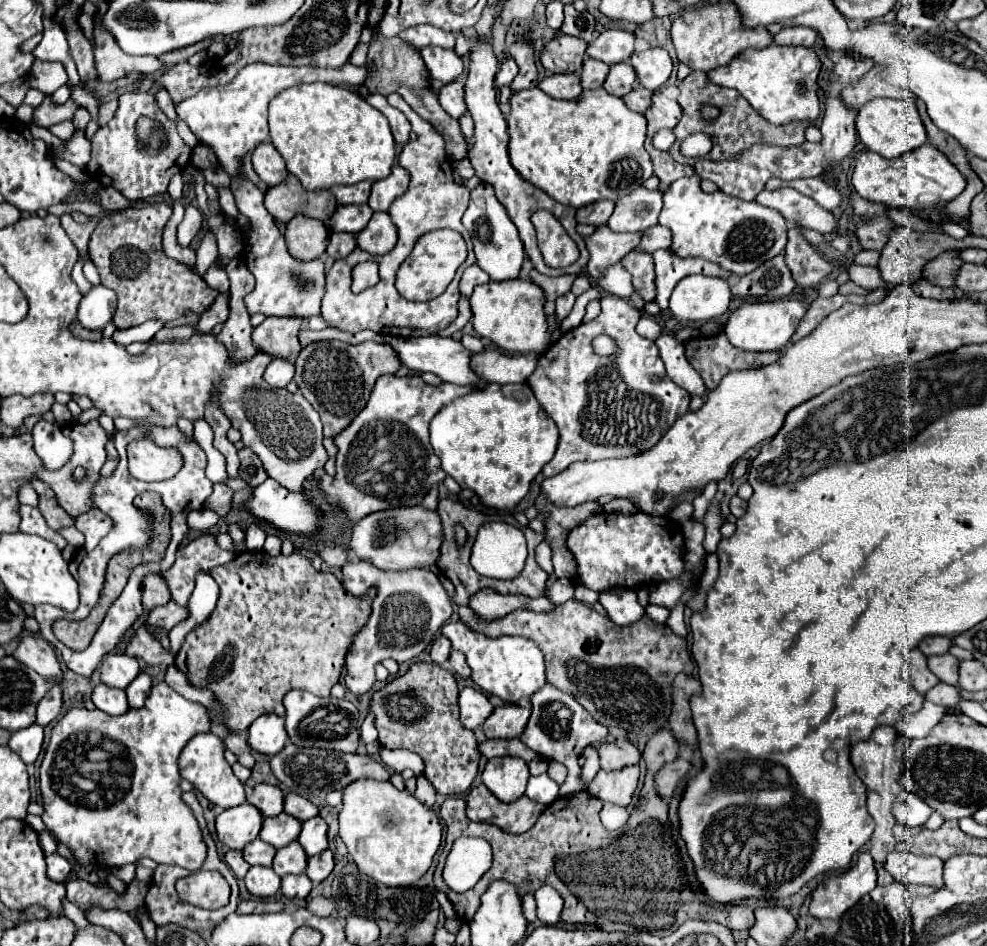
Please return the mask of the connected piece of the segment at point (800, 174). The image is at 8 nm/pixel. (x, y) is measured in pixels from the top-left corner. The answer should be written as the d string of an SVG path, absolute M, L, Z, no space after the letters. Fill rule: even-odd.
M828 88L826 90L826 100L824 100L824 116L822 116L822 144L800 144L800 146L790 146L790 148L780 148L780 146L752 146L744 154L740 154L736 160L698 160L694 164L694 172L698 178L712 180L720 190L724 190L730 196L742 198L742 200L754 200L758 192L764 190L764 184L770 178L780 178L780 180L796 180L796 178L814 178L822 176L830 170L830 166L840 164L844 156L848 156L856 144L856 126L854 118L856 112L848 108L838 90Z

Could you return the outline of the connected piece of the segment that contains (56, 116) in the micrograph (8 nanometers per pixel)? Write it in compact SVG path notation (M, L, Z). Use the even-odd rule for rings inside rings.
M48 94L48 96L42 100L42 104L36 106L34 124L36 124L36 126L42 126L42 128L50 128L50 126L54 126L54 124L58 124L58 122L64 122L64 120L72 118L74 112L76 112L76 108L78 108L78 106L76 106L72 100L64 102L62 106L54 106L52 96Z

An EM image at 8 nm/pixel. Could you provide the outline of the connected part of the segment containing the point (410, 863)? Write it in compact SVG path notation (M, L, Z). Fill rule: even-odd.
M360 780L344 788L340 838L362 874L384 886L402 888L418 882L430 868L442 840L442 826L434 810L418 802L414 794L396 790L390 782ZM382 792L386 792L384 798L380 798Z

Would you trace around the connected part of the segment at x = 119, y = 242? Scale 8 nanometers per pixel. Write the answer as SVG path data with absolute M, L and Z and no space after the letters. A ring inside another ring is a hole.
M144 204L140 210L120 210L112 212L110 216L102 218L96 230L92 232L88 256L96 264L100 280L106 288L112 288L118 294L118 308L114 312L114 326L116 328L132 328L140 326L146 320L162 320L170 322L186 314L188 310L202 314L210 304L216 300L218 292L212 290L204 278L200 278L192 268L188 268L182 262L176 262L164 254L162 248L162 230L172 214L172 206L168 204Z

